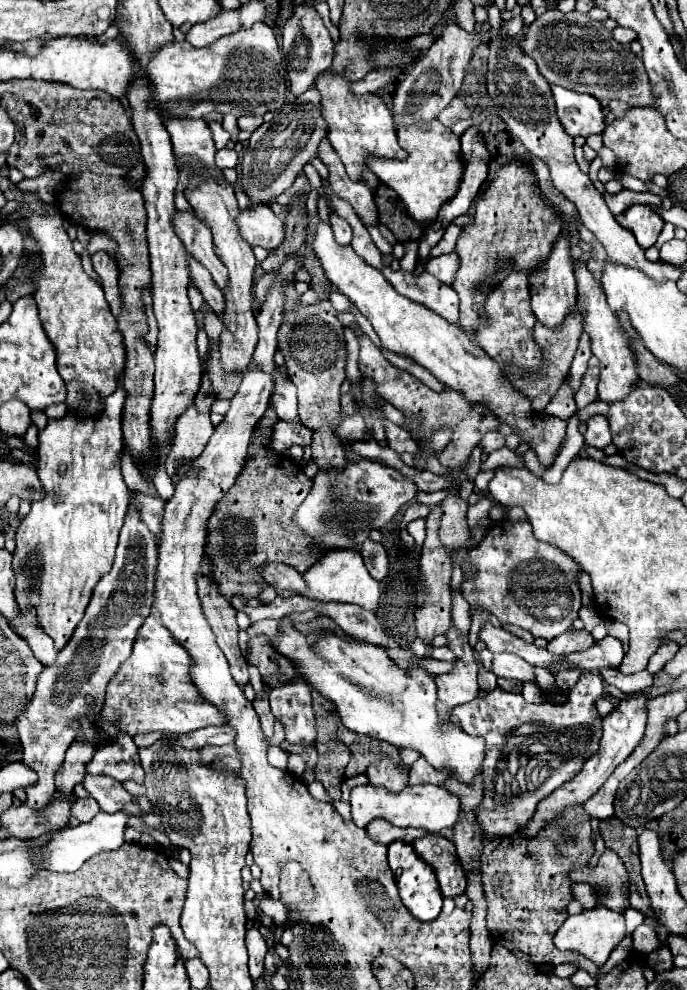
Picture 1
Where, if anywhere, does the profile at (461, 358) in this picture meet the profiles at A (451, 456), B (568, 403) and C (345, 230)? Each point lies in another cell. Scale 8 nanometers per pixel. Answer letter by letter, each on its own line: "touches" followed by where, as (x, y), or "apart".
A: touches (475, 403)
B: touches (554, 416)
C: touches (335, 237)

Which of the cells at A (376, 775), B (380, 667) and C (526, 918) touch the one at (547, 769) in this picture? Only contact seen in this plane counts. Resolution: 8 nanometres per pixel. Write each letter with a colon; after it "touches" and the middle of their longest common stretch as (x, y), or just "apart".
A: apart
B: touches (468, 732)
C: touches (500, 835)

